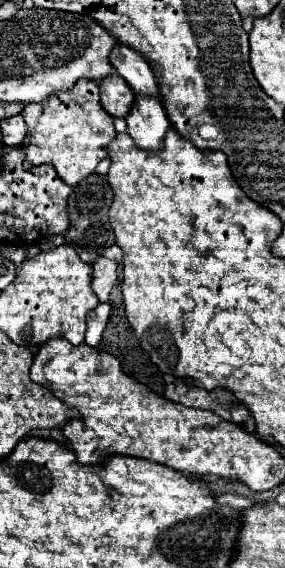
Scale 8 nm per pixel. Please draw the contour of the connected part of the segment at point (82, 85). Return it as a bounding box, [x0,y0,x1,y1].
[21,80,117,186]

